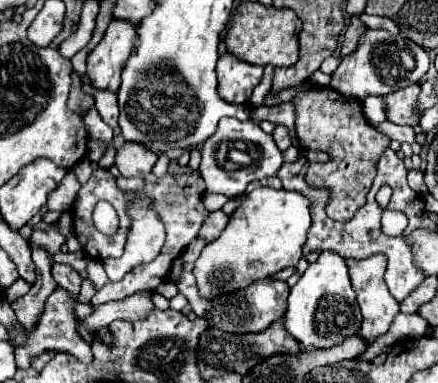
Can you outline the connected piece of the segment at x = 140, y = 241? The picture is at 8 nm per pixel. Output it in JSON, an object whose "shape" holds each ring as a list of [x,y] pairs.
{"shape":[[[142,199],[130,207],[132,227],[126,243],[126,251],[120,259],[106,259],[104,269],[110,281],[120,281],[134,265],[150,263],[158,257],[164,243],[164,227],[150,209],[150,201]]]}

